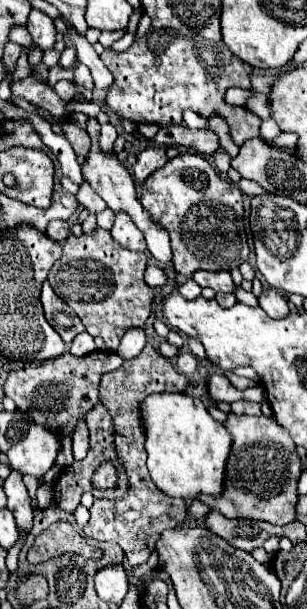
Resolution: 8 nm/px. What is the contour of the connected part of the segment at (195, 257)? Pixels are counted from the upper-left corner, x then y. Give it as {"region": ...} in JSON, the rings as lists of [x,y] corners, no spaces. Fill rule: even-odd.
{"region":[[[184,153],[174,159],[170,159],[162,169],[154,171],[144,183],[142,183],[142,195],[140,203],[146,211],[150,211],[152,219],[162,223],[162,227],[168,229],[170,241],[172,241],[172,253],[174,253],[174,269],[182,275],[190,275],[198,269],[206,271],[230,271],[244,263],[248,259],[248,243],[246,235],[242,231],[240,221],[244,221],[244,209],[242,209],[242,191],[228,179],[222,179],[216,169],[208,163],[206,157],[196,153]]]}

